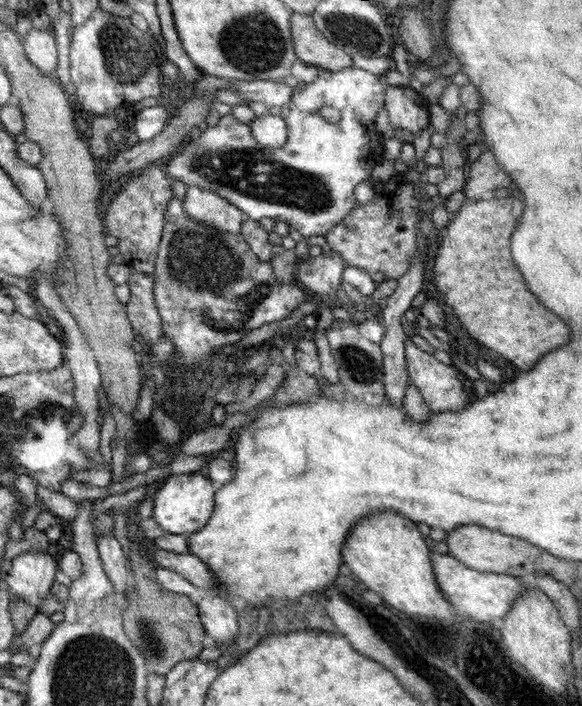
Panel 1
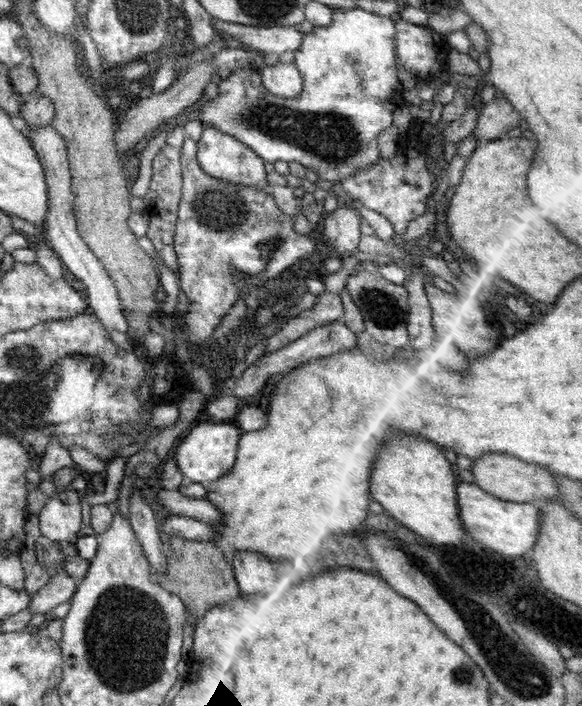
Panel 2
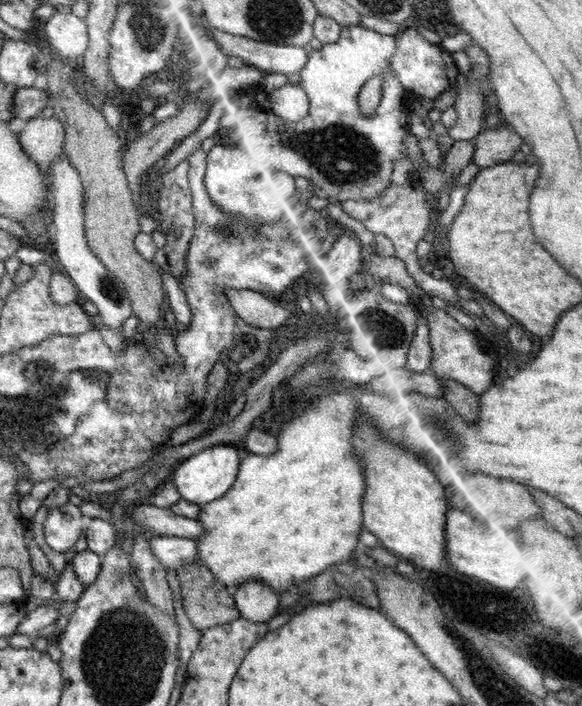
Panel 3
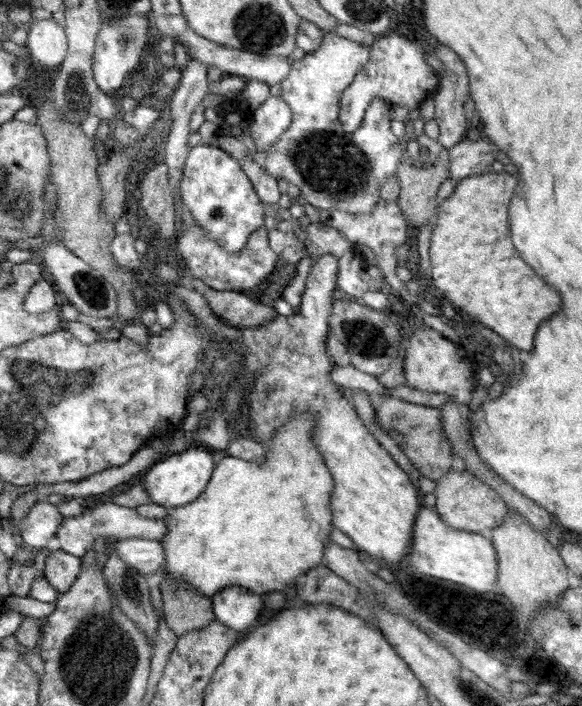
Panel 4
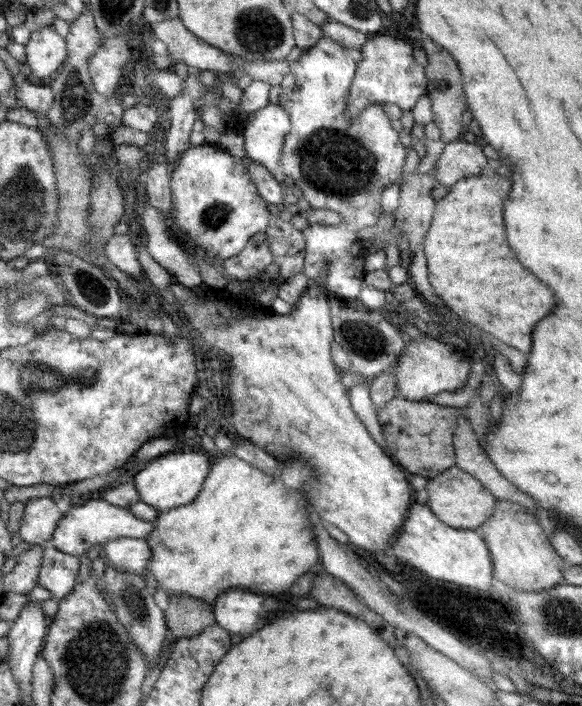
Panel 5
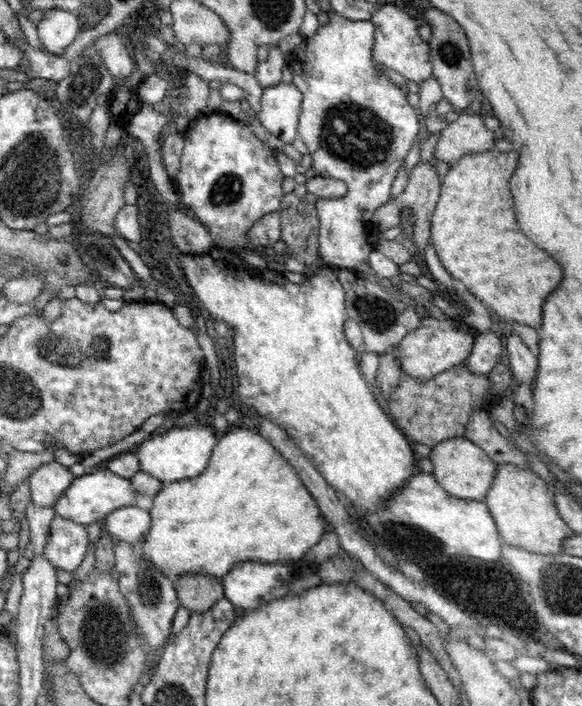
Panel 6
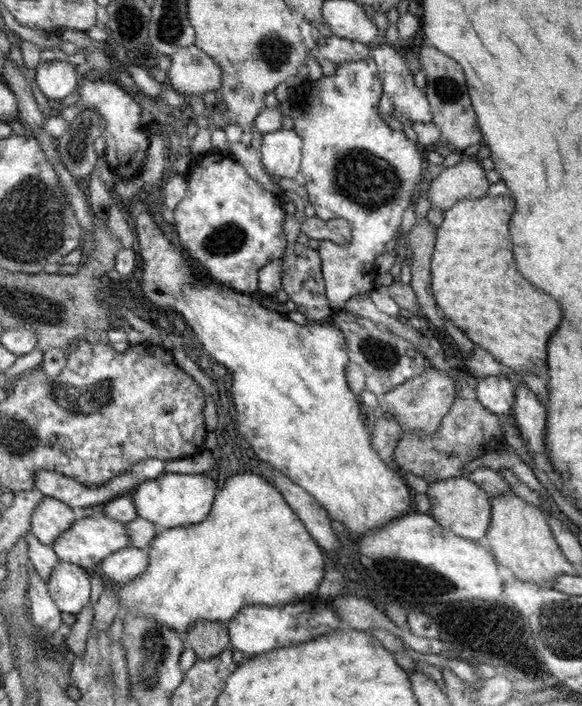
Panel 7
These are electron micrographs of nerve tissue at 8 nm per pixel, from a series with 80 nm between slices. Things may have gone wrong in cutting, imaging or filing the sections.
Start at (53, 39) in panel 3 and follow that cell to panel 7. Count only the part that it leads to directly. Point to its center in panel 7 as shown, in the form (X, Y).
(57, 81)

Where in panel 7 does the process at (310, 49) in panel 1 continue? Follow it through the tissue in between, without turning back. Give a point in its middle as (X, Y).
(307, 2)

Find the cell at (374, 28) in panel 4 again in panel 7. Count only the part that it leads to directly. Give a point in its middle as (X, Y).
(347, 20)

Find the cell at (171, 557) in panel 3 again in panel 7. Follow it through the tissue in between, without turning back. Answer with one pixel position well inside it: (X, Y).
(124, 567)

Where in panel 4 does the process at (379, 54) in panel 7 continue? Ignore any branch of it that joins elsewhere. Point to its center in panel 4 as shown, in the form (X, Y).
(397, 72)

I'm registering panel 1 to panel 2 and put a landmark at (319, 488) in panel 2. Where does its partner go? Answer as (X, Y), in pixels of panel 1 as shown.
(289, 543)

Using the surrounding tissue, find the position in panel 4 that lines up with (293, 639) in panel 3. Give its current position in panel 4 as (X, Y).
(270, 641)

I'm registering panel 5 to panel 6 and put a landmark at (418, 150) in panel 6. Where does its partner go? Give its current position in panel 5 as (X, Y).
(405, 178)

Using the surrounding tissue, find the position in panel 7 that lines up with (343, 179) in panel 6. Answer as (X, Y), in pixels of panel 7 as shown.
(346, 221)

